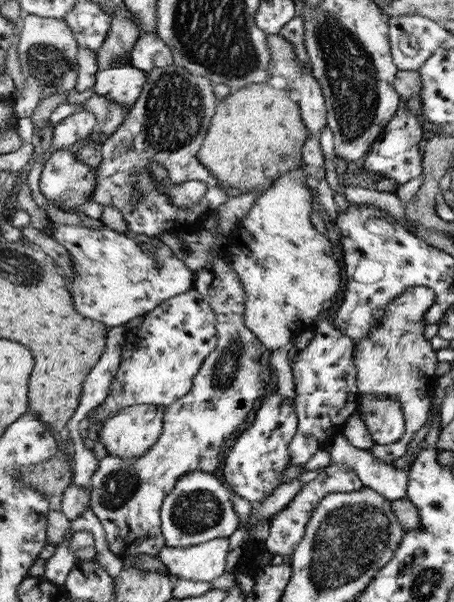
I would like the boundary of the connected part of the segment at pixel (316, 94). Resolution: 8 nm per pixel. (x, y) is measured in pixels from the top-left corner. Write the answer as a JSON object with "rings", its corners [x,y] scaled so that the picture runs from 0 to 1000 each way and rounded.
{"rings":[[[615,56],[590,58],[590,76],[601,83],[601,125],[615,125],[632,133],[630,146],[648,159],[659,171],[661,184],[667,188],[670,204],[676,208],[678,219],[692,228],[703,228],[714,218],[714,211],[722,208],[722,179],[716,171],[711,146],[705,143],[703,133],[687,125],[685,115],[670,111],[656,98],[639,68],[632,68]]]}

